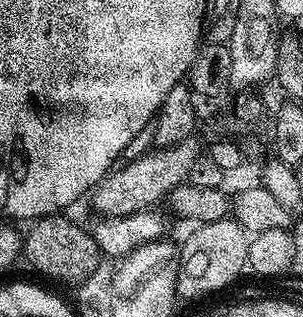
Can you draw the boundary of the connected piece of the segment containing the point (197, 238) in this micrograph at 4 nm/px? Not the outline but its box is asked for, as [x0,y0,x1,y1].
[176,216,249,298]

